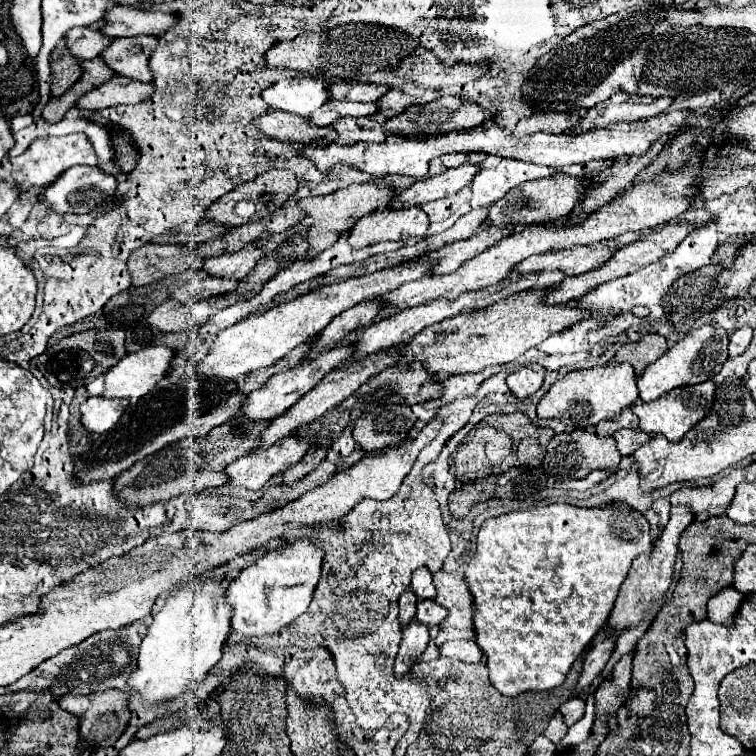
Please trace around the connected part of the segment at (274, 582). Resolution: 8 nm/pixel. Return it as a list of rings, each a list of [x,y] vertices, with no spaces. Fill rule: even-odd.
[[[298,538],[278,550],[270,550],[252,566],[244,568],[226,590],[226,602],[232,606],[232,632],[246,638],[278,634],[286,624],[308,610],[312,592],[320,580],[320,566],[322,548],[318,542]]]

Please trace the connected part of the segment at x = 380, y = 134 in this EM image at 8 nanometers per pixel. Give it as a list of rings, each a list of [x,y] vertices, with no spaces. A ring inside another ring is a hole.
[[[364,116],[364,118],[342,118],[332,124],[342,142],[382,142],[388,132],[382,130],[382,118]]]

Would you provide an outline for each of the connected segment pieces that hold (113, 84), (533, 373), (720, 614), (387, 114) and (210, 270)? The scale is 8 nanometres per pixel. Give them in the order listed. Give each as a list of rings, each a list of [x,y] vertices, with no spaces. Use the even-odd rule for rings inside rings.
[[[112,76],[102,86],[86,92],[78,98],[76,108],[84,110],[102,110],[106,106],[118,106],[118,104],[136,104],[152,94],[152,84],[136,82],[124,76]]]
[[[528,364],[522,366],[520,370],[512,372],[506,378],[508,388],[518,396],[518,398],[526,398],[530,394],[534,394],[544,382],[544,368],[540,364]]]
[[[734,586],[724,588],[722,592],[718,592],[716,596],[710,598],[708,602],[708,620],[714,624],[726,624],[726,626],[734,626],[734,618],[742,606],[744,594],[736,592]]]
[[[388,90],[378,102],[378,116],[382,118],[392,118],[396,114],[400,114],[402,110],[406,110],[406,106],[412,106],[414,104],[414,98],[402,94],[400,90]]]
[[[250,244],[250,246],[246,246],[246,248],[238,250],[238,252],[232,252],[232,254],[220,254],[216,258],[204,258],[202,270],[208,276],[242,280],[256,266],[256,262],[262,256],[264,256],[264,250]]]

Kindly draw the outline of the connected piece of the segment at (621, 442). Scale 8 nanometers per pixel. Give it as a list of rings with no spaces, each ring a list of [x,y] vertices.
[[[620,430],[614,434],[616,438],[616,444],[618,444],[618,450],[622,456],[630,456],[634,454],[642,444],[646,444],[650,440],[650,434],[646,432],[640,432],[640,430]]]

